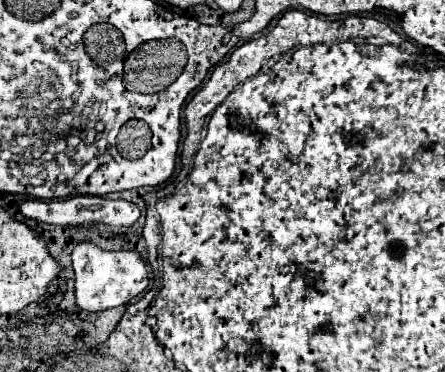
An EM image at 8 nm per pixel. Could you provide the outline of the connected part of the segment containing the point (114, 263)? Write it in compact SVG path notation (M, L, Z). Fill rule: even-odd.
M83 240L75 246L71 258L75 270L77 306L85 312L103 312L115 306L129 304L149 284L145 262L137 252L107 252L93 242Z

